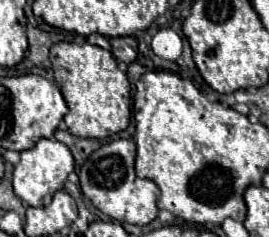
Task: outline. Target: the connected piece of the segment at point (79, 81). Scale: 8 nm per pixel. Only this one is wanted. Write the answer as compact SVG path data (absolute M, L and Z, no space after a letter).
M56 43L50 49L50 63L54 71L54 81L60 85L60 91L70 107L64 123L70 133L82 139L106 139L114 133L120 133L130 123L130 83L126 75L118 69L116 59L110 51L84 43Z

